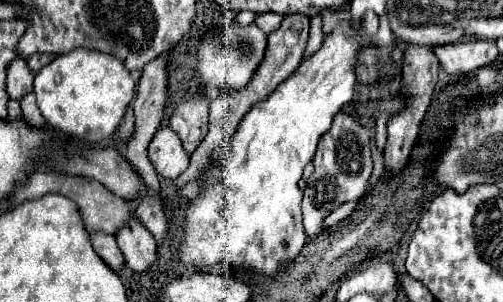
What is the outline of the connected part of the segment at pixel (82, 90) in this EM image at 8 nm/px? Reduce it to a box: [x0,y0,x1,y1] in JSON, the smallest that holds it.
[35,50,135,144]

